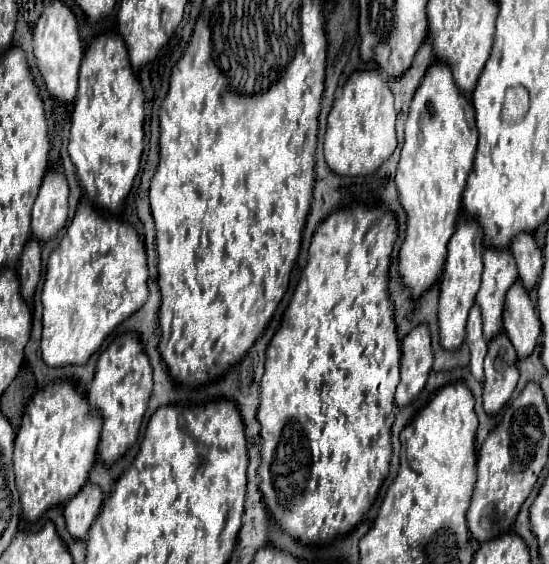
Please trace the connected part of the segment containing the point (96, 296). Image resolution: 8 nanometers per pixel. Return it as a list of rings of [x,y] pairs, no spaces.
[[[80,199],[62,241],[52,251],[42,285],[42,361],[50,367],[84,365],[118,323],[148,299],[148,261],[134,227],[114,215],[96,211]]]

